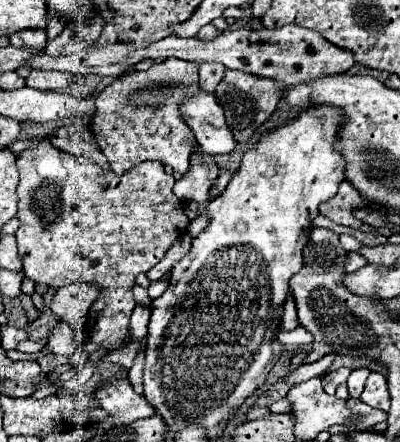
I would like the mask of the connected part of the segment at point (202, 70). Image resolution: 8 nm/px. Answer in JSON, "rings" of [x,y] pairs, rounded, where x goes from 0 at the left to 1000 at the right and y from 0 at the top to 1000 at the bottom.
{"rings":[[[503,143],[503,152],[498,152],[498,192],[518,197],[533,210],[538,192],[558,179],[558,161],[563,161],[563,149],[553,143]]]}

